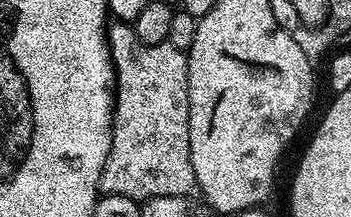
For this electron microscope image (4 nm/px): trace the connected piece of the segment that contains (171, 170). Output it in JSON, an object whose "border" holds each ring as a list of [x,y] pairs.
{"border":[[[119,21],[113,22],[108,28],[108,48],[112,58],[112,67],[116,70],[116,106],[112,109],[112,144],[110,153],[106,157],[106,165],[100,174],[100,191],[106,195],[121,195],[137,201],[143,201],[150,197],[174,197],[182,195],[191,196],[191,191],[197,190],[194,177],[194,165],[190,161],[190,97],[188,96],[188,57],[187,54],[169,43],[158,45],[142,45],[134,33],[132,26]]]}

